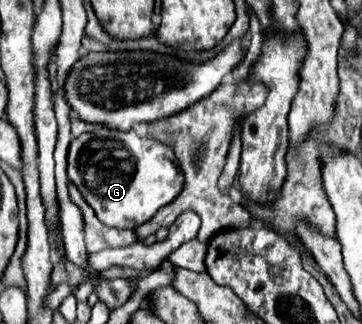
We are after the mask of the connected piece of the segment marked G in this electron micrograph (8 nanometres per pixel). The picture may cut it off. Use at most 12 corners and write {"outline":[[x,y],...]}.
{"outline":[[133,130],[69,144],[67,176],[97,218],[137,228],[183,190]]}

